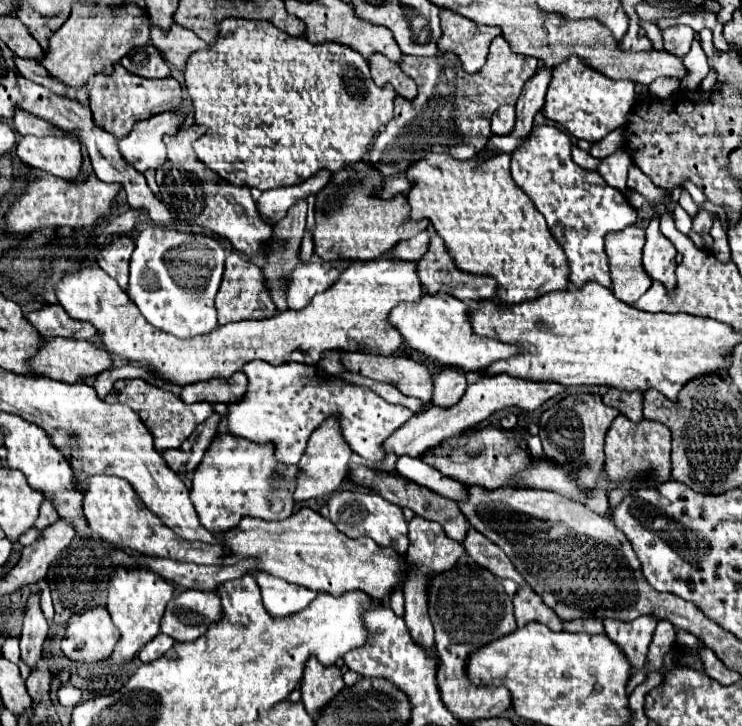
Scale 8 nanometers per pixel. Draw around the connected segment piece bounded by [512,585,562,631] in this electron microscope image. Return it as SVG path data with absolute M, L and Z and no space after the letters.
M528 585L516 591L512 605L514 605L514 617L518 627L524 627L530 621L540 621L548 625L552 631L562 629L562 621L558 619L558 615Z

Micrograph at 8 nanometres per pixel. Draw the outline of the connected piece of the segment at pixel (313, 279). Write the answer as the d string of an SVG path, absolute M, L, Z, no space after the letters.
M298 263L288 277L288 307L302 309L316 293L326 291L340 271L332 263Z

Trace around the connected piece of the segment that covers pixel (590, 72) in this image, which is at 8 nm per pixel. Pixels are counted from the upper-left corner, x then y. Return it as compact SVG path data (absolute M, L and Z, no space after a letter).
M570 55L566 61L554 67L552 81L548 85L546 103L542 113L560 123L570 135L588 141L600 141L610 131L618 129L626 121L626 113L634 105L634 83L614 81L600 75L596 69L586 67L578 55Z

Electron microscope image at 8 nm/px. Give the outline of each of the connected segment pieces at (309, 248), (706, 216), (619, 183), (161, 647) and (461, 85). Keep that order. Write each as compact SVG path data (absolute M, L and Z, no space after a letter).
M304 229L304 237L302 237L302 245L300 245L300 255L302 255L302 261L310 261L312 253L314 253L312 231L310 231L310 229Z
M700 209L698 215L692 219L692 231L696 233L708 233L712 227L712 213Z
M623 146L612 155L604 158L597 171L608 185L624 192L627 189L627 174L631 163L629 152L626 146Z
M160 633L160 635L156 635L156 639L152 639L152 641L148 641L148 643L144 645L144 649L140 651L138 657L140 657L144 663L146 663L146 661L154 661L154 659L162 657L172 645L174 645L174 639L168 637L168 635L164 635L164 633Z
M498 35L490 43L486 65L476 75L468 75L460 61L434 61L432 57L416 59L414 55L404 55L400 67L416 81L418 95L412 101L396 95L394 119L388 121L370 151L370 161L386 177L398 175L412 165L418 151L450 153L456 159L476 157L490 139L492 113L504 103L516 103L524 83L538 69L538 59L516 55L512 47L508 47L508 41Z

